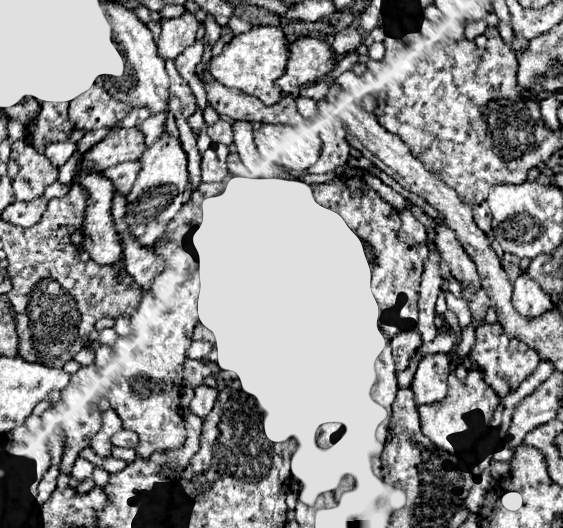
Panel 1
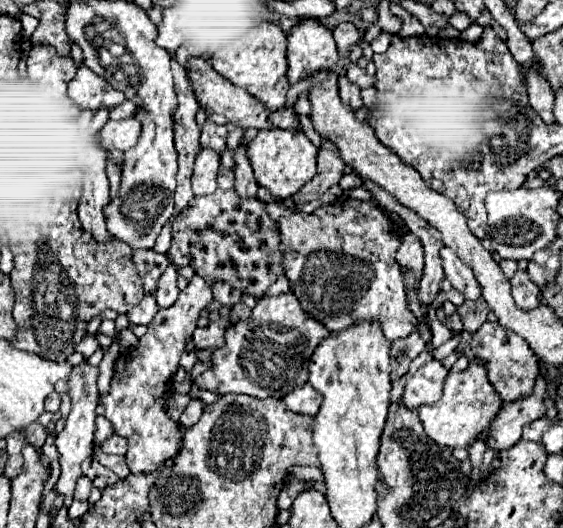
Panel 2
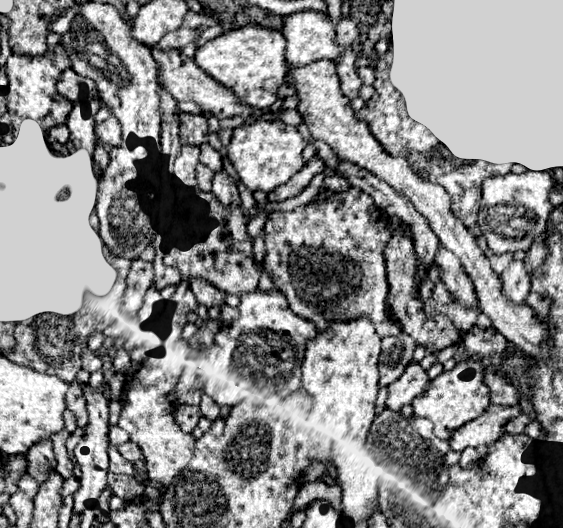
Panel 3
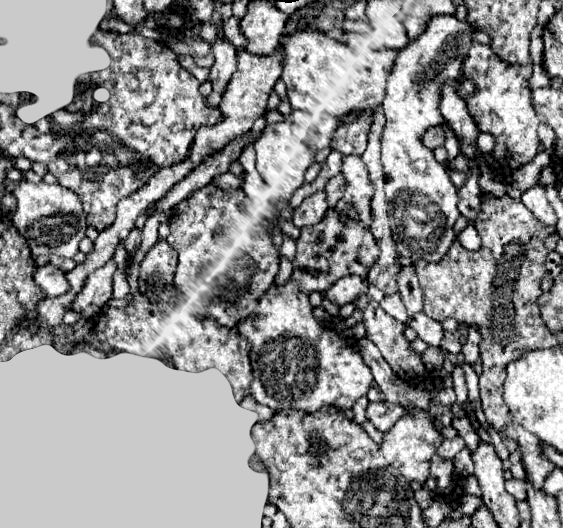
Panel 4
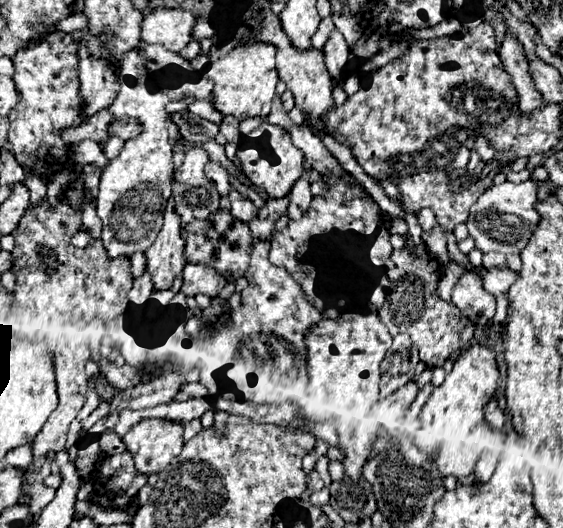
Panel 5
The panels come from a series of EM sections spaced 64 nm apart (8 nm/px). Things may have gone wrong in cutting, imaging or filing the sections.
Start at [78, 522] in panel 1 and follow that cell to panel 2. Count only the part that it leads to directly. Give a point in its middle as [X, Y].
[62, 524]

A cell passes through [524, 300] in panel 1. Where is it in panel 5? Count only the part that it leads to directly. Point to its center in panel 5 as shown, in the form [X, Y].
[497, 281]

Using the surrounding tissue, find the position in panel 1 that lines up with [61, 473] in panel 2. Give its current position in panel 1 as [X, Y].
[59, 461]

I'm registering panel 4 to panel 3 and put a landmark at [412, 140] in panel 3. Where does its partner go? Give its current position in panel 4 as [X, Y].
[150, 143]

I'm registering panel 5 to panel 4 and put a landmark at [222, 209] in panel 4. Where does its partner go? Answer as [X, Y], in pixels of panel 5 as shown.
[334, 219]

